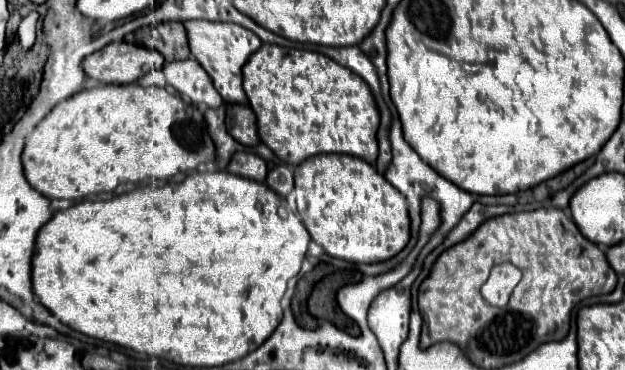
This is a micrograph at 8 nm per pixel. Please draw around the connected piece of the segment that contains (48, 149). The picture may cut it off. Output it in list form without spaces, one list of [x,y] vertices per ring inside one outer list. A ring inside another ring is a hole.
[[[105,84],[89,90],[81,90],[71,98],[59,102],[29,134],[23,150],[25,176],[35,190],[41,190],[47,198],[81,200],[89,194],[111,192],[123,182],[143,182],[147,178],[165,180],[177,172],[195,170],[203,162],[215,160],[215,144],[207,132],[203,114],[181,100],[181,96],[169,94],[159,86],[139,84]]]

